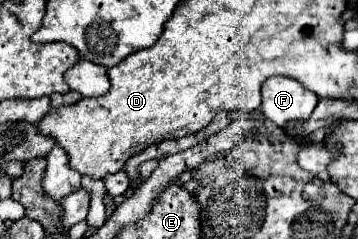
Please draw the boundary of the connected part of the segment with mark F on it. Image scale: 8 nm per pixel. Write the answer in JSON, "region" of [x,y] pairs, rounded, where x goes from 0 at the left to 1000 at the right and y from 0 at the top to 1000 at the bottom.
{"region":[[[763,322],[746,331],[729,364],[729,464],[768,523],[796,540],[802,515],[830,515],[863,498],[874,456],[885,448],[891,406],[841,364],[824,331]]]}

